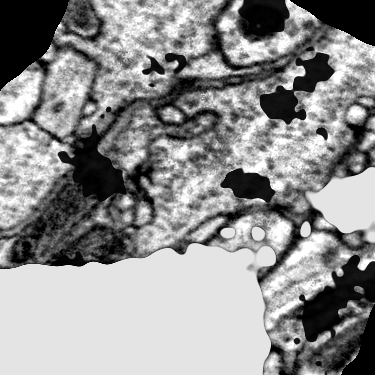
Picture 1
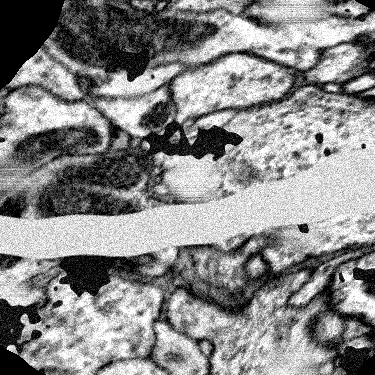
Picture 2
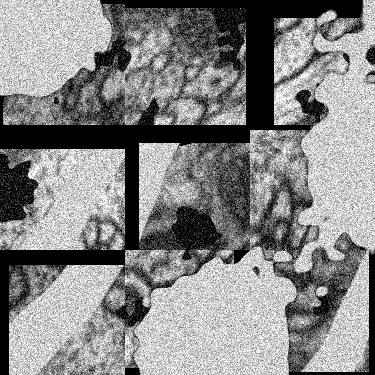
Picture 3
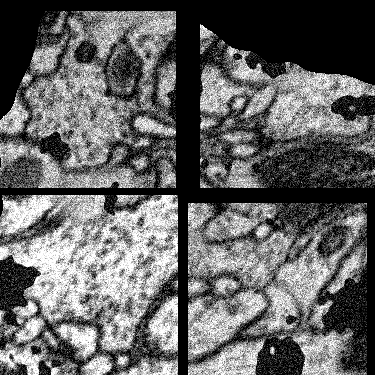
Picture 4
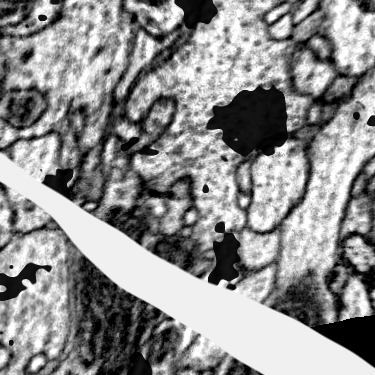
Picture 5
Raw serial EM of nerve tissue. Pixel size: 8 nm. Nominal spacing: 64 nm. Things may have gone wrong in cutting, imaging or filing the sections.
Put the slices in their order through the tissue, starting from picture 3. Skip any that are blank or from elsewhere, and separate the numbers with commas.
3, 4, 5, 1, 2

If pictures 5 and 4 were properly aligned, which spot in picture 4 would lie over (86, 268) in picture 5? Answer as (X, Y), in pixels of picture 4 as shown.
(293, 159)

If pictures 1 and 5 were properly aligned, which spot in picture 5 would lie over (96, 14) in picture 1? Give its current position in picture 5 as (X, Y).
(27, 90)

